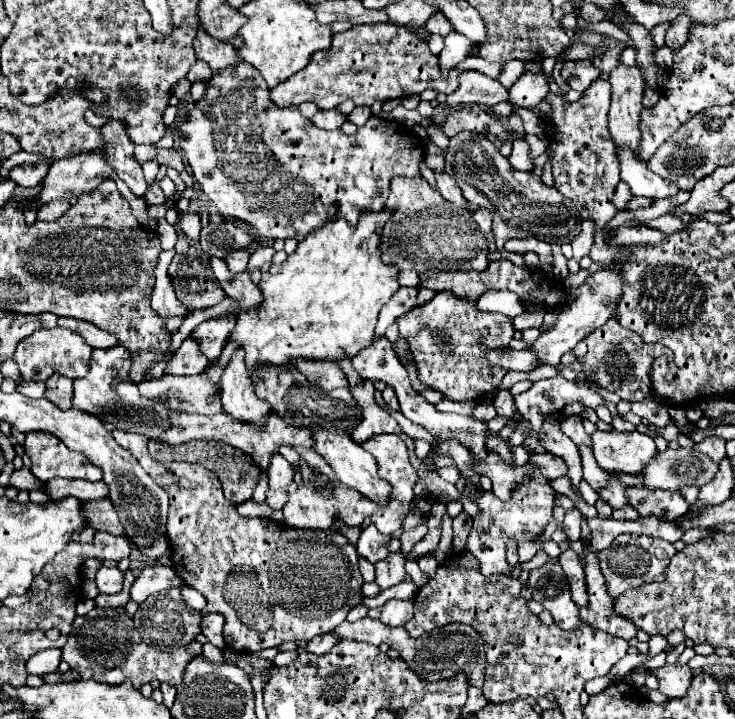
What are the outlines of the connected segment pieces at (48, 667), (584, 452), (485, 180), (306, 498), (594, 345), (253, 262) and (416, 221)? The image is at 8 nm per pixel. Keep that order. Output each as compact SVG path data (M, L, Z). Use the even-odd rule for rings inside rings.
M41 650L27 660L27 672L43 676L47 672L55 672L59 662L61 662L61 650Z
M581 448L581 460L583 460L583 478L593 486L593 490L601 488L601 484L605 484L605 480L609 480L607 472L603 472L599 468L599 464L595 462L595 456L591 452L591 448Z
M461 132L451 138L449 154L445 158L445 172L455 178L469 202L479 204L493 214L493 234L499 250L511 238L531 236L543 242L571 244L571 240L581 232L579 212L573 204L567 204L555 188L545 186L533 172L513 170L509 160L499 154L499 148L481 134Z
M301 482L295 494L289 494L287 504L283 506L283 514L285 514L285 524L291 528L329 528L333 524L333 514L335 514L335 500L337 494L331 500L323 500L323 498L315 498L315 490L311 484Z
M611 316L601 328L593 330L575 346L575 356L581 362L587 380L597 384L599 388L607 388L619 394L629 402L641 402L651 394L651 368L653 360L660 355L667 356L669 362L673 361L673 353L669 348L665 348L663 344L645 344L633 330L623 328L617 316Z
M273 246L257 248L257 250L251 254L251 258L249 258L249 268L247 268L247 270L261 268L265 262L271 262L271 258L273 258L273 254L275 254L275 252L277 252L277 250L275 250Z
M393 178L385 208L393 214L383 226L381 260L395 266L399 272L405 268L417 274L457 272L465 270L465 266L467 270L487 268L487 246L469 210L447 202L425 178Z

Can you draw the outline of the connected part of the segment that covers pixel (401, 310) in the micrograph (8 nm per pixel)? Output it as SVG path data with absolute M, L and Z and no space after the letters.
M399 288L391 300L383 306L383 310L379 312L379 322L375 328L375 334L385 334L387 326L395 322L395 318L399 318L401 314L405 314L411 306L415 306L415 292L417 288Z

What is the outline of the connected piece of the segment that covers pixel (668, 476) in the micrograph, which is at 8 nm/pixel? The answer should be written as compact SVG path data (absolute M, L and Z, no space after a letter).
M667 448L649 460L641 470L643 488L647 490L671 490L681 492L685 486L703 486L717 472L717 464L697 450Z

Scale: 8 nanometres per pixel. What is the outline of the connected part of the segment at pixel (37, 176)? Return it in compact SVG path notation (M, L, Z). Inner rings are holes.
M41 160L37 164L15 166L9 172L9 180L13 180L17 186L23 186L23 188L35 188L45 178L45 172L49 166L51 166L49 160Z

